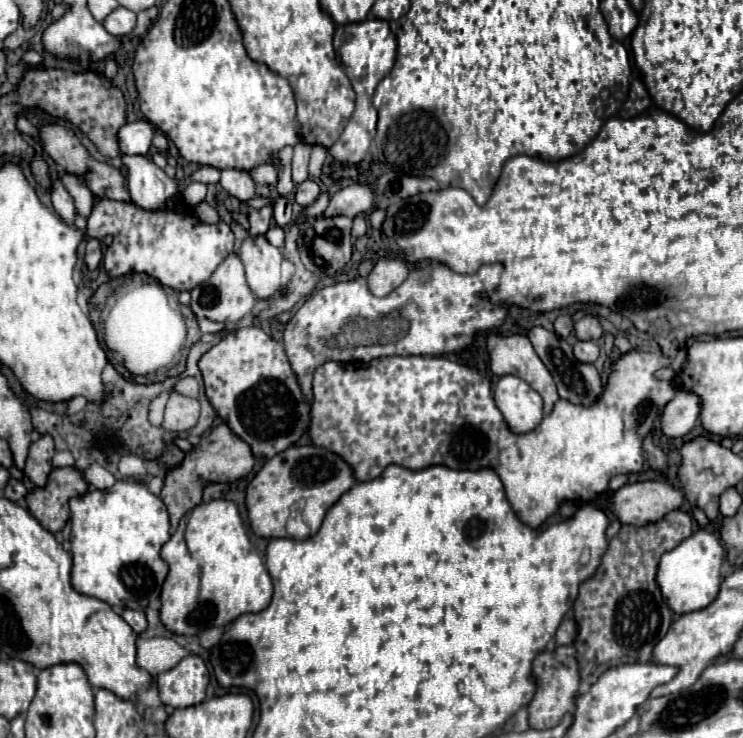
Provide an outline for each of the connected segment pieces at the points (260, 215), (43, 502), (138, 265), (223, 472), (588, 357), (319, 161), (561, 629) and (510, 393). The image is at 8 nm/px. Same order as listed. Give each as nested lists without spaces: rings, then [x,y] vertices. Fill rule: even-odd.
[[[250,208],[248,212],[250,212],[250,234],[252,234],[252,238],[258,238],[258,236],[266,234],[266,230],[270,228],[272,208],[262,208],[262,210]]]
[[[54,468],[48,476],[44,488],[34,488],[26,496],[28,510],[40,520],[44,528],[50,532],[58,532],[64,528],[70,518],[68,500],[72,496],[86,494],[88,484],[82,478],[82,472],[76,468]]]
[[[100,200],[90,218],[88,234],[106,236],[112,234],[114,242],[106,248],[104,268],[110,278],[120,278],[124,274],[148,274],[160,284],[182,292],[192,290],[216,270],[216,264],[224,260],[234,246],[234,234],[228,224],[204,224],[194,214],[188,212],[144,212],[130,202]]]
[[[218,424],[210,434],[202,436],[200,442],[190,452],[186,452],[184,460],[176,468],[170,468],[164,478],[164,488],[160,492],[160,498],[164,500],[168,508],[172,532],[176,530],[180,518],[188,510],[200,504],[206,484],[222,484],[222,482],[240,480],[252,470],[252,466],[254,466],[254,456],[252,452],[248,452],[248,444],[242,442],[242,474],[240,474],[240,438],[232,436],[226,424]]]
[[[576,342],[574,344],[574,356],[580,360],[580,362],[596,362],[596,358],[600,356],[600,350],[598,350],[598,344],[596,342]]]
[[[314,146],[312,148],[312,156],[310,156],[310,174],[312,176],[320,176],[322,172],[322,164],[324,164],[324,158],[326,158],[326,148],[324,146]]]
[[[564,618],[556,630],[556,644],[572,644],[576,638],[576,622],[572,618]]]
[[[502,376],[498,380],[494,402],[514,434],[530,432],[544,418],[540,394],[518,376]]]

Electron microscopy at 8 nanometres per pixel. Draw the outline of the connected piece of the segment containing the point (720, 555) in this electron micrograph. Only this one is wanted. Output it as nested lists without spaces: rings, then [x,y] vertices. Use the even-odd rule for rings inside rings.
[[[704,528],[690,534],[674,550],[664,552],[658,564],[656,584],[660,586],[660,592],[666,604],[672,608],[672,612],[686,614],[686,612],[702,610],[716,598],[718,586],[720,586],[722,560],[724,560],[724,548],[720,540]]]

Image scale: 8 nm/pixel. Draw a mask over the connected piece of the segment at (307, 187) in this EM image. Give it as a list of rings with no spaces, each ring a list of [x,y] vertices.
[[[304,180],[302,184],[296,186],[294,200],[300,206],[310,206],[318,198],[318,194],[320,194],[320,186],[314,180]]]

